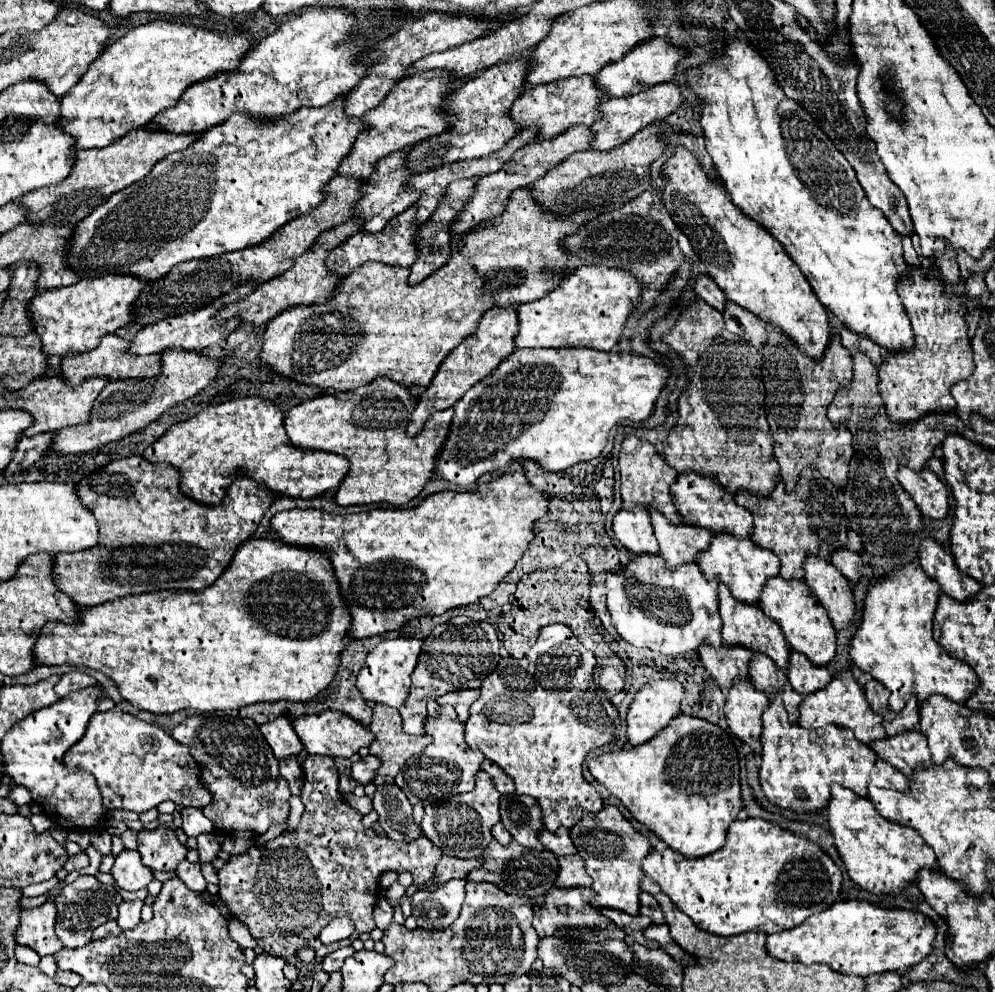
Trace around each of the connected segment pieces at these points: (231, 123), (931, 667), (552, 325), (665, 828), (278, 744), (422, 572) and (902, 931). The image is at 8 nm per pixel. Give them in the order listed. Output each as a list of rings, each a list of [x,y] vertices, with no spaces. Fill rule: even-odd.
[[[342,96],[338,100],[322,106],[322,108],[300,108],[298,112],[294,112],[290,116],[282,116],[282,120],[274,120],[274,122],[276,124],[270,124],[270,120],[266,120],[266,124],[262,124],[262,120],[254,120],[252,116],[234,114],[234,116],[230,116],[230,120],[226,120],[226,124],[218,124],[218,128],[206,130],[190,148],[186,148],[182,152],[172,152],[170,156],[160,160],[146,178],[130,184],[122,192],[116,192],[114,196],[110,196],[110,200],[100,204],[88,218],[78,222],[78,230],[74,232],[74,238],[70,242],[70,252],[66,254],[68,264],[74,270],[78,270],[82,278],[96,278],[96,276],[108,276],[108,274],[132,274],[132,276],[138,276],[140,280],[146,280],[146,282],[158,280],[164,274],[168,274],[172,270],[172,266],[176,266],[180,262],[212,258],[212,256],[220,256],[226,252],[234,252],[234,250],[242,250],[242,248],[262,244],[266,238],[272,236],[272,232],[282,228],[282,224],[286,224],[294,216],[302,216],[302,214],[310,212],[312,208],[316,208],[322,202],[326,184],[336,176],[336,170],[338,170],[342,158],[346,158],[350,154],[350,150],[354,146],[354,138],[362,130],[368,130],[368,124],[362,118],[350,120],[344,116]]]
[[[908,564],[874,580],[866,594],[866,608],[862,612],[862,624],[850,644],[850,658],[856,668],[868,672],[892,692],[888,706],[894,712],[900,712],[910,696],[914,696],[918,704],[926,702],[932,694],[940,694],[956,704],[966,704],[978,690],[978,676],[974,676],[974,670],[948,656],[932,638],[938,596],[938,584],[916,564]]]
[[[600,264],[580,266],[542,300],[518,306],[520,332],[514,340],[516,348],[588,346],[598,350],[612,350],[620,342],[626,318],[640,304],[640,296],[642,282],[638,282],[638,278],[626,270]]]
[[[678,714],[662,732],[658,732],[658,736],[650,738],[646,744],[602,754],[590,760],[588,768],[594,780],[600,782],[612,796],[616,796],[640,824],[644,824],[672,850],[686,858],[702,858],[720,850],[726,842],[728,826],[742,810],[738,752],[732,738],[720,726],[694,716]]]
[[[276,718],[272,722],[266,722],[260,726],[260,732],[278,760],[286,760],[302,752],[302,742],[298,740],[288,718]]]
[[[512,464],[510,470],[504,476],[494,478],[488,484],[480,484],[478,490],[468,490],[468,492],[452,492],[452,490],[442,490],[436,492],[432,496],[428,496],[422,504],[414,506],[414,508],[378,508],[372,512],[358,512],[358,514],[328,514],[324,510],[288,510],[288,512],[278,512],[272,518],[272,534],[278,536],[280,540],[288,542],[288,544],[300,544],[300,546],[312,546],[316,550],[322,550],[326,554],[330,554],[342,596],[346,606],[352,610],[352,630],[350,636],[352,638],[368,638],[368,636],[378,636],[384,632],[392,632],[402,628],[408,620],[412,618],[420,618],[420,616],[430,616],[430,614],[444,614],[446,610],[452,608],[460,608],[460,606],[468,606],[472,602],[476,602],[482,596],[488,596],[500,582],[502,578],[514,570],[516,562],[522,558],[524,550],[528,548],[528,544],[534,540],[534,524],[548,512],[548,494],[534,488],[528,480],[526,480],[526,468],[522,464]]]
[[[836,902],[826,912],[810,916],[798,928],[790,932],[778,932],[766,938],[766,952],[784,962],[802,962],[826,964],[834,972],[870,976],[880,972],[898,972],[908,970],[922,962],[930,950],[936,936],[936,926],[918,912],[898,910],[898,908],[880,908],[868,902]]]

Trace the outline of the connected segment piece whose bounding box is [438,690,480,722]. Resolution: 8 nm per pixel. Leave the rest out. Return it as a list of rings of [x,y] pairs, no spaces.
[[[462,690],[462,692],[450,692],[438,698],[438,704],[450,704],[454,706],[460,722],[464,722],[470,714],[470,704],[480,696],[478,690]]]

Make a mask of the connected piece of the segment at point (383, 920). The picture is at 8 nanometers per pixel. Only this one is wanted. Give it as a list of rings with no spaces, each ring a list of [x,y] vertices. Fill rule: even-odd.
[[[378,900],[374,906],[374,922],[380,930],[386,930],[392,922],[392,906],[386,900]]]

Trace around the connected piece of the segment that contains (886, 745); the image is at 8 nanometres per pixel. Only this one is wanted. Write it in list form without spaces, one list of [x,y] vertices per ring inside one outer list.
[[[902,732],[886,740],[876,740],[870,744],[878,758],[886,760],[894,768],[898,768],[904,776],[912,776],[914,768],[930,764],[930,750],[926,744],[926,736],[922,732]]]

